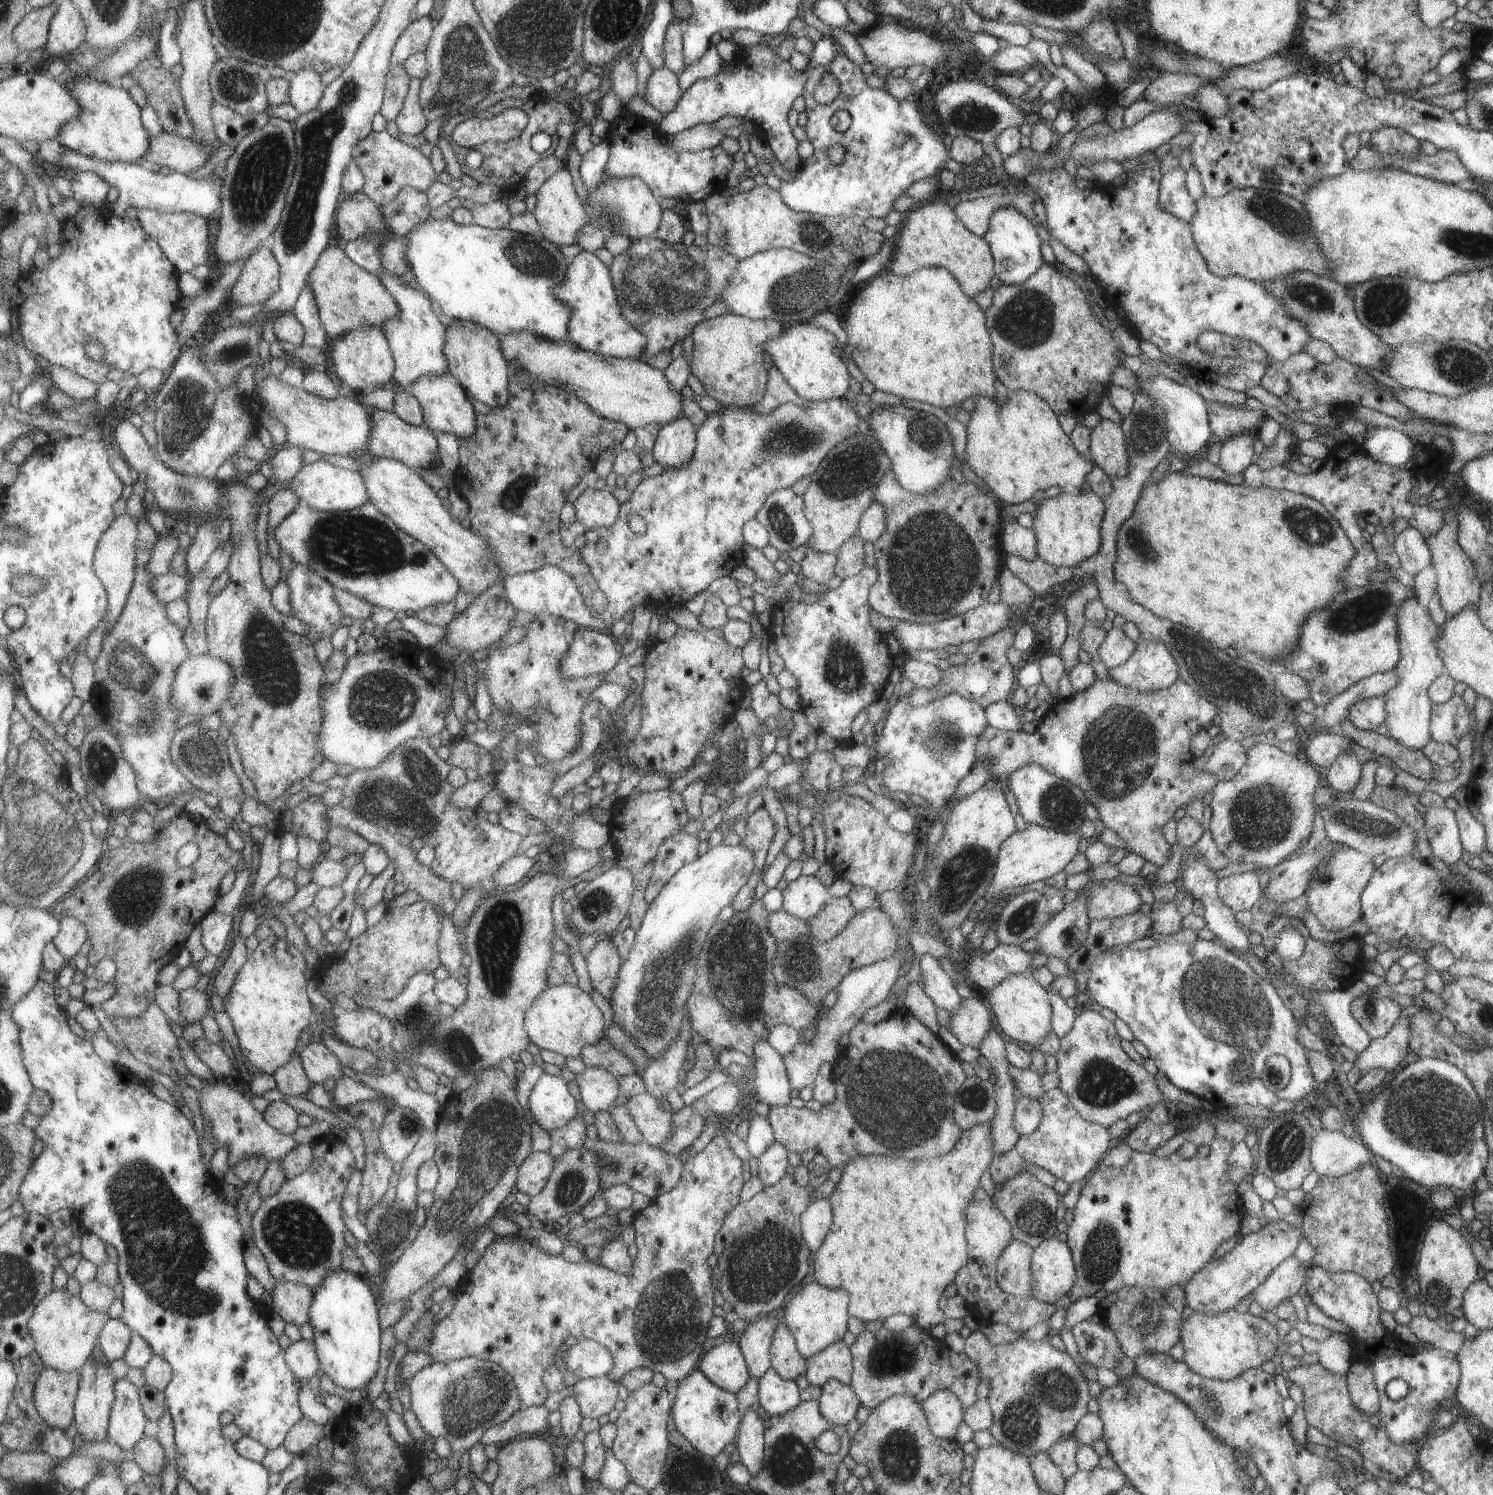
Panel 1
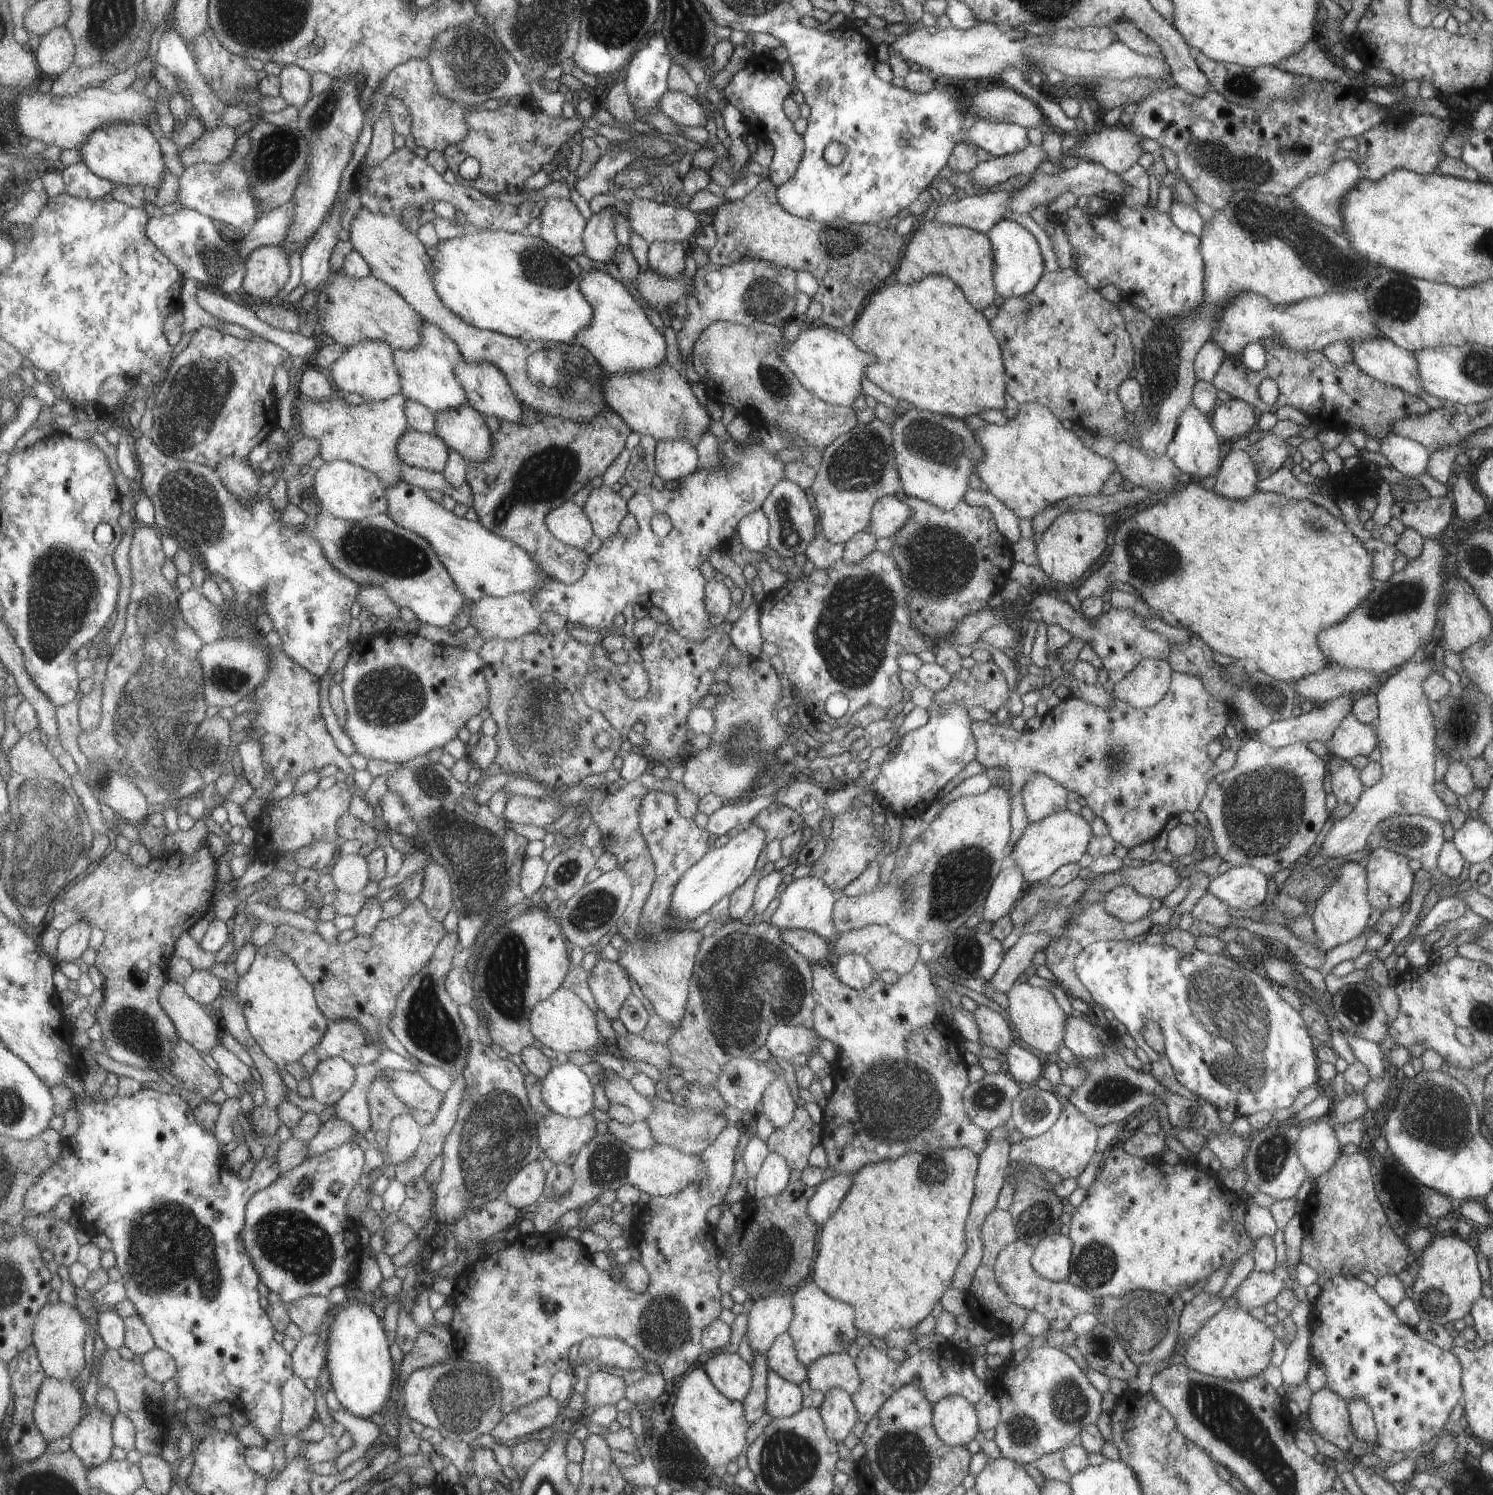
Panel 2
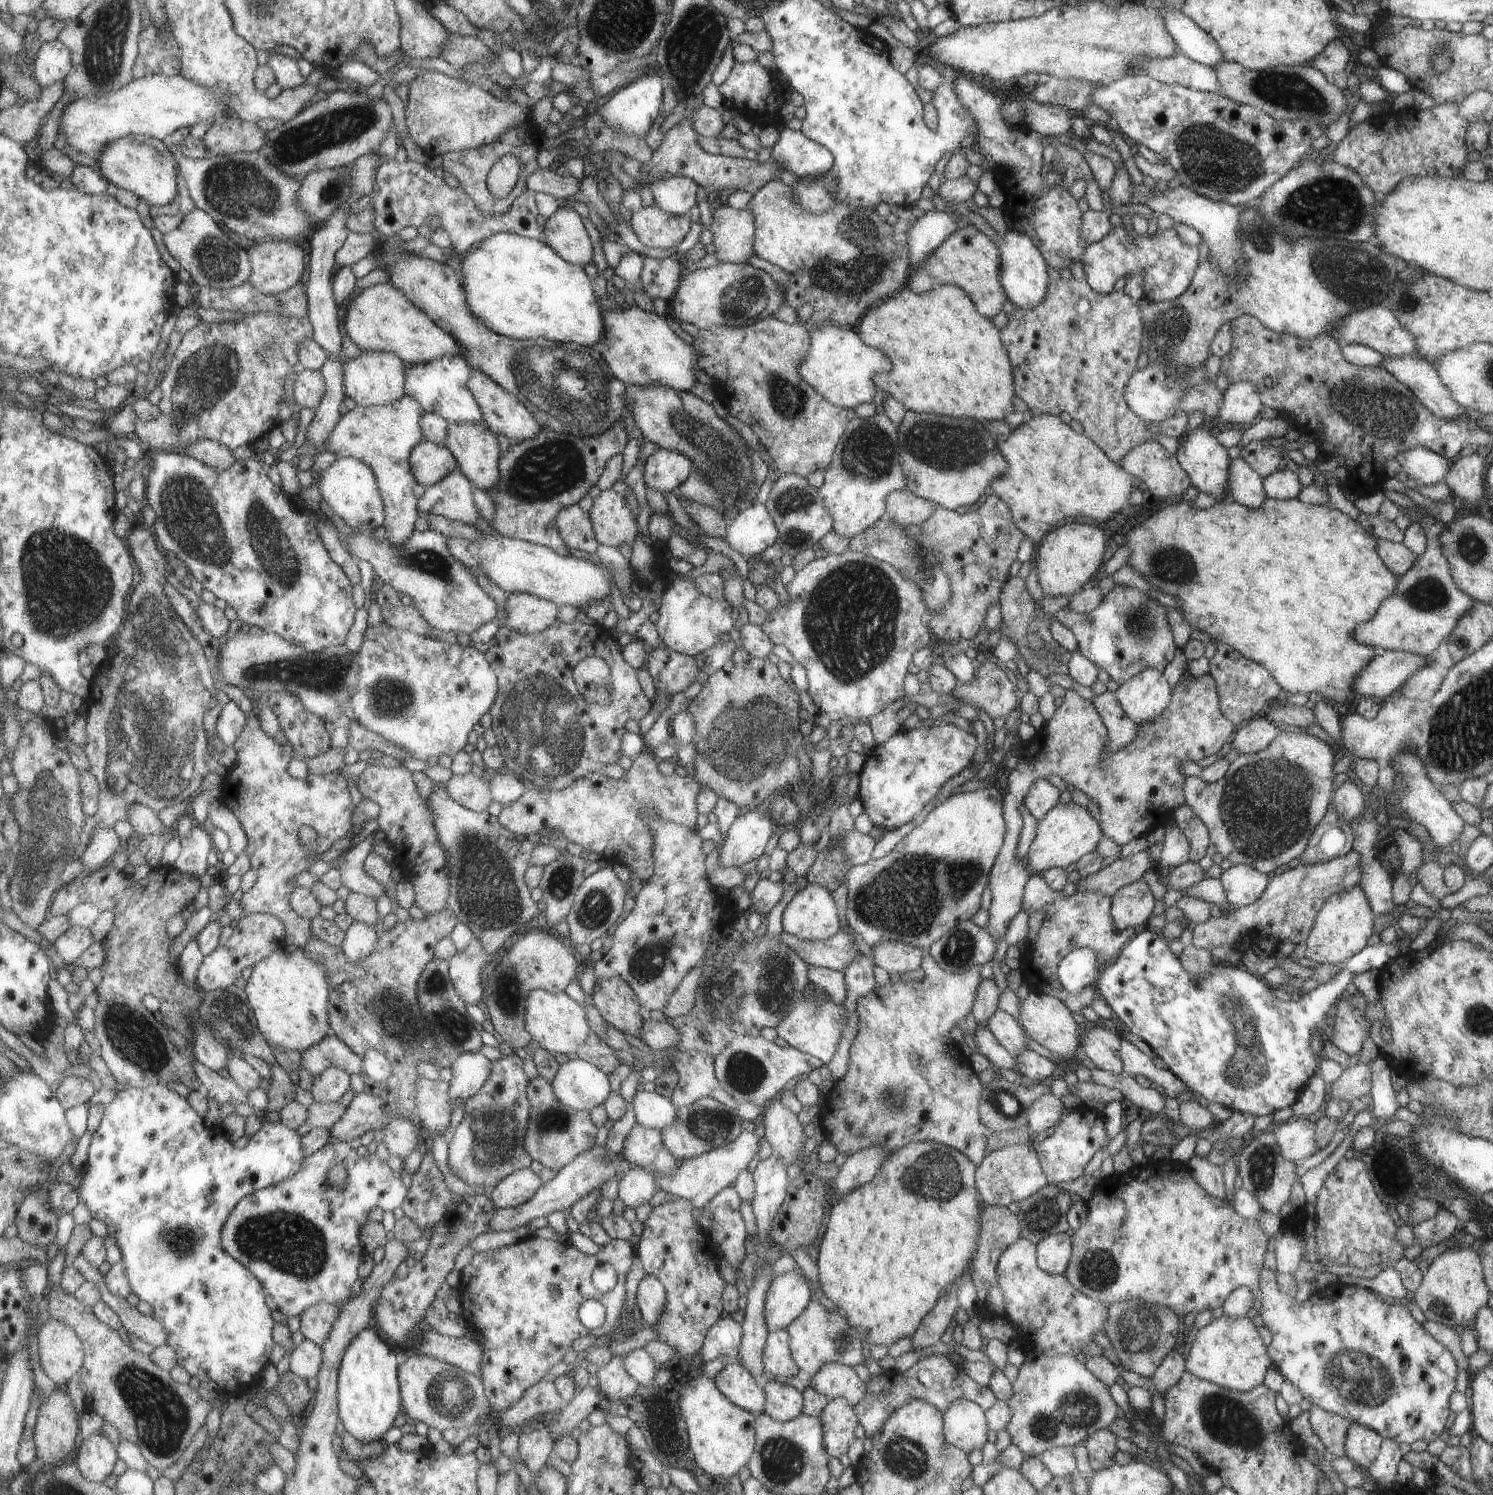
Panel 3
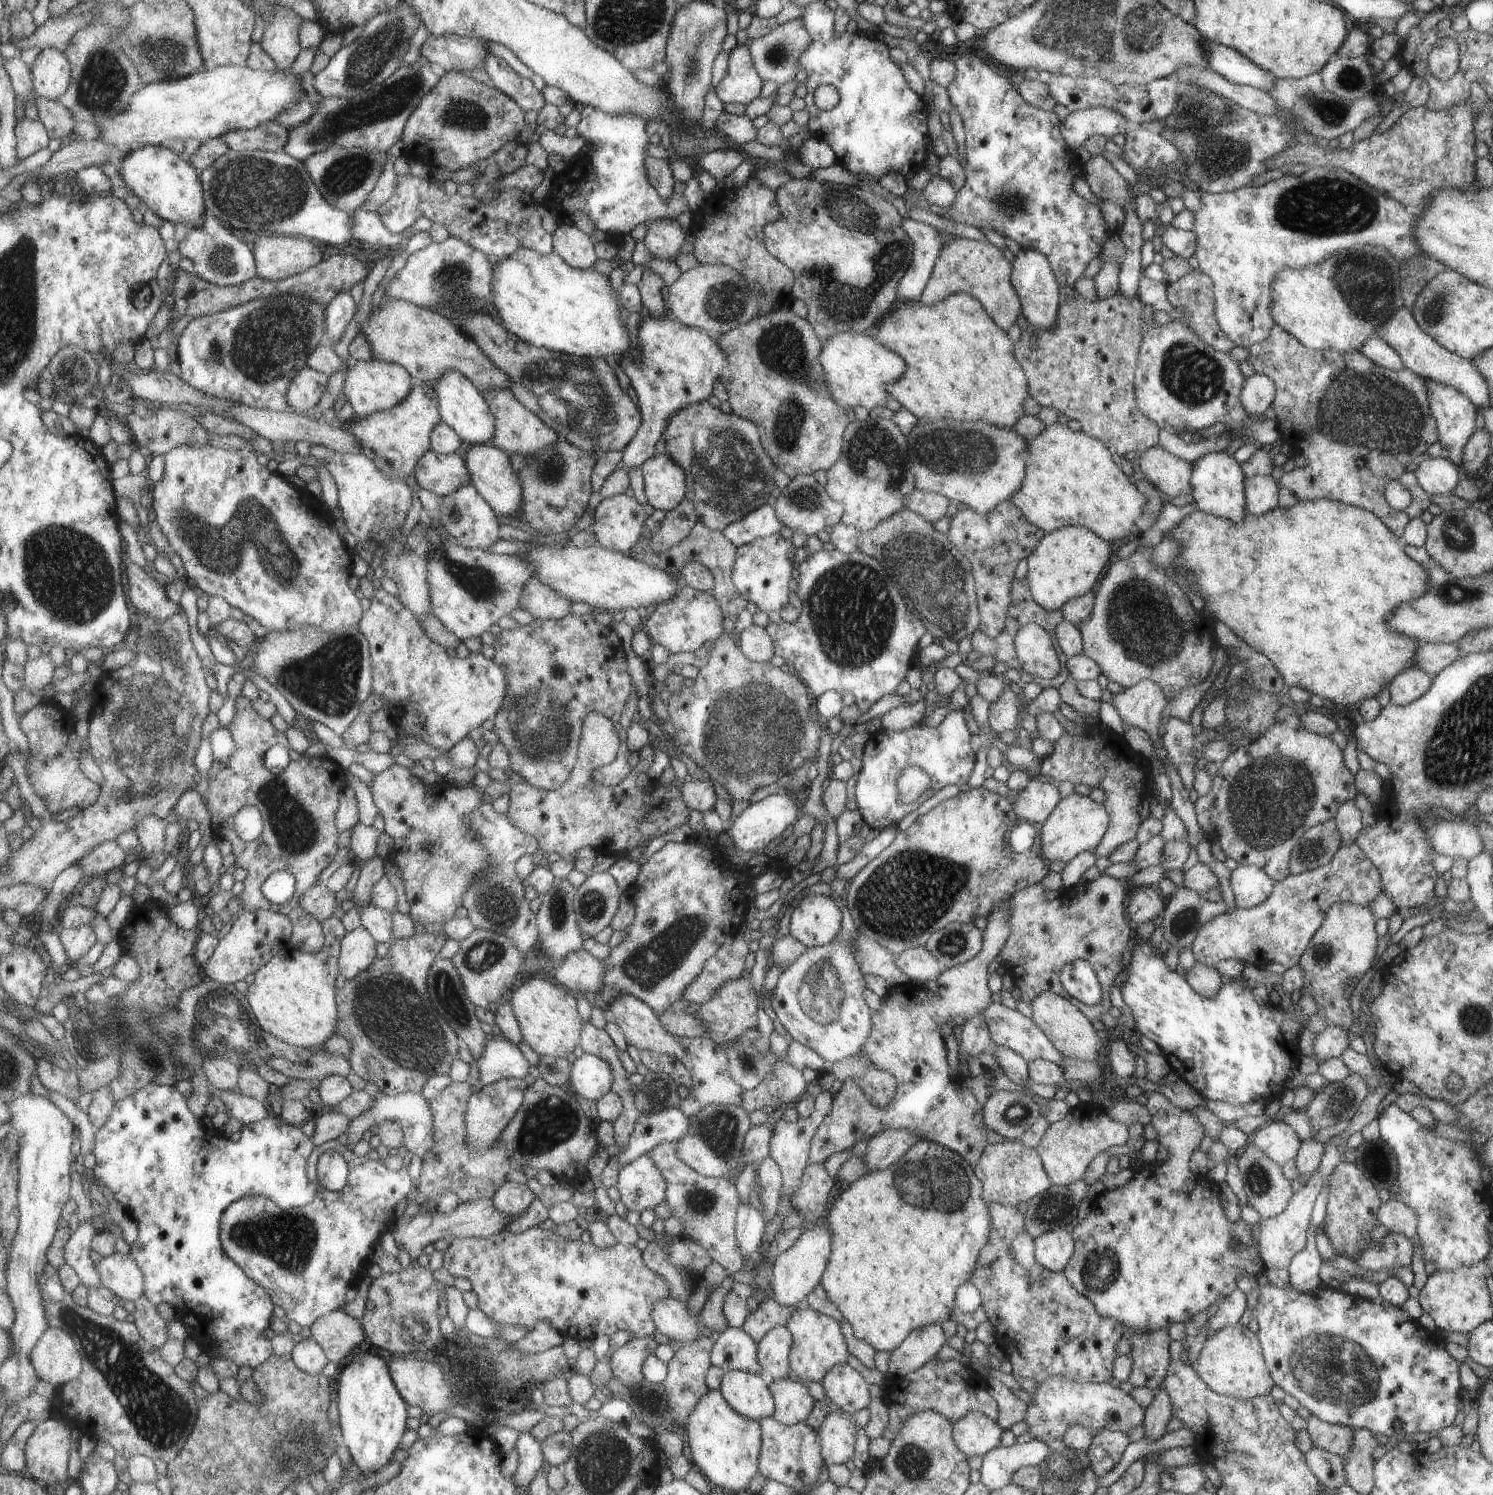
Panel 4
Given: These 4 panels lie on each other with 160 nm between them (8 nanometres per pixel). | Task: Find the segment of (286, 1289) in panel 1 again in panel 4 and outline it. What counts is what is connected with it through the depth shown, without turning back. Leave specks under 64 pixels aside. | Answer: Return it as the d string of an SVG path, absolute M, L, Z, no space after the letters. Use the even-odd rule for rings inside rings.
M342 1308L327 1316L323 1316L321 1320L317 1320L310 1328L311 1336L325 1349L327 1358L335 1365L367 1338L362 1322L349 1316Z

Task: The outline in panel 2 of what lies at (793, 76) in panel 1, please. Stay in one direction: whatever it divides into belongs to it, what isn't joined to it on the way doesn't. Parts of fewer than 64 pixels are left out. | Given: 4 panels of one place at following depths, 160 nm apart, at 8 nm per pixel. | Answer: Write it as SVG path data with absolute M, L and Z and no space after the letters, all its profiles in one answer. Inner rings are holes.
M769 55L750 57L744 68L737 71L721 90L726 102L737 108L745 120L759 120L760 137L772 146L772 159L768 166L768 179L778 187L789 180L796 171L797 163L802 157L804 144L800 135L795 132L792 122L783 112L783 101L793 86L781 77L780 65Z

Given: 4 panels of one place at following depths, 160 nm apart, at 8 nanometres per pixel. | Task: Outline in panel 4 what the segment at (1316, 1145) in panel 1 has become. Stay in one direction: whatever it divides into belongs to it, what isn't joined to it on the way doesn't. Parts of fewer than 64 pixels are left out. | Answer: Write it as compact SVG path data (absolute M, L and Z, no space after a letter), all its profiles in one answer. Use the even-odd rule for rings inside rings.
M1278 1117L1253 1130L1248 1136L1248 1143L1257 1146L1259 1152L1264 1152L1267 1158L1282 1165L1296 1158L1301 1140L1290 1125Z

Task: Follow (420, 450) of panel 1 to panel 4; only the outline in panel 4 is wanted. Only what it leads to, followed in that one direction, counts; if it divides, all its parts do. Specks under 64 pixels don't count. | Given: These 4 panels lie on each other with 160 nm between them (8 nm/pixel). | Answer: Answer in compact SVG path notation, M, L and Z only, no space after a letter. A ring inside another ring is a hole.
M433 448L419 459L414 475L420 487L434 492L439 498L472 480L467 460L460 452L439 454Z

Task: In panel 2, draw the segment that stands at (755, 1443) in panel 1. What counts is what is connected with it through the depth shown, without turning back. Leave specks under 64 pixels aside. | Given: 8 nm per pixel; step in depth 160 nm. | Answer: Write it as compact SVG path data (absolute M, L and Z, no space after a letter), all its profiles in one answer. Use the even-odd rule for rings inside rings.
M753 1353L753 1357L751 1390L740 1402L744 1406L744 1416L749 1424L759 1420L765 1412L766 1374L769 1369L765 1356Z

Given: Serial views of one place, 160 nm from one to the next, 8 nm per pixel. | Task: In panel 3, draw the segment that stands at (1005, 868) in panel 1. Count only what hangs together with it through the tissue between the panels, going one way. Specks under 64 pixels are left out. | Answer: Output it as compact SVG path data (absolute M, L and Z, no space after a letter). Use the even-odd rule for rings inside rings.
M1073 801L1065 804L1057 803L1043 819L1037 821L1035 834L1029 845L1024 865L1033 875L1040 875L1053 867L1065 869L1071 862L1075 862L1085 853L1091 852L1102 835L1100 825L1089 816L1085 808L1075 805Z

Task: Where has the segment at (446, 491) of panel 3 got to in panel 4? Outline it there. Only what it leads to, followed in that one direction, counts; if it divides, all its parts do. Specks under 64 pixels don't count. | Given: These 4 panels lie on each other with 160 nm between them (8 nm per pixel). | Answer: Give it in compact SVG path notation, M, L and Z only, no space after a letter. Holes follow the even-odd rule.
M472 482L461 485L456 491L441 497L439 508L441 524L464 547L487 551L491 545L500 541L499 528L501 526L497 520L498 514Z

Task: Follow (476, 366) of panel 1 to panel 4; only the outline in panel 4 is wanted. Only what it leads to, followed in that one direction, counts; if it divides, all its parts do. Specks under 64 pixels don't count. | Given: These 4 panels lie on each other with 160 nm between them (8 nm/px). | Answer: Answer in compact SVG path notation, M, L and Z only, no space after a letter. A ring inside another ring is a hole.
M493 389L484 392L493 414L496 416L496 434L490 440L490 444L508 452L509 454L521 454L523 457L534 455L544 448L552 447L553 443L559 443L561 436L552 429L536 412L529 410L515 395L511 389Z

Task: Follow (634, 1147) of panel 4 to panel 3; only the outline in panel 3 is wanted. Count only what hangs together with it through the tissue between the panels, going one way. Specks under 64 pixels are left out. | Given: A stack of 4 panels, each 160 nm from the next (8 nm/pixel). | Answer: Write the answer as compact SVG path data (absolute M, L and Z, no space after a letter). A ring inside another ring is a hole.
M637 1090L632 1100L636 1123L660 1131L675 1118L677 1108L665 1097L654 1092Z

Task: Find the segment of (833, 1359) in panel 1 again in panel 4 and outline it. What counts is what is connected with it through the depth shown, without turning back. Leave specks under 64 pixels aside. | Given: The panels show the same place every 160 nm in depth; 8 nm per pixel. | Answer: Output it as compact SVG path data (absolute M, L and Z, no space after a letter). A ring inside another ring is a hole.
M847 1363L836 1364L819 1384L823 1387L825 1398L833 1403L835 1408L850 1415L865 1408L869 1402L865 1380Z

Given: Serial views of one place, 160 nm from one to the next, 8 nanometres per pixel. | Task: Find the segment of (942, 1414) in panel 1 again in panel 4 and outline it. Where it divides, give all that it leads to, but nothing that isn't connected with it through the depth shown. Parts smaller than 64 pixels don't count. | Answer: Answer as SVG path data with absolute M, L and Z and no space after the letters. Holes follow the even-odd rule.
M969 1411L953 1423L953 1440L965 1456L983 1456L999 1446L1003 1429L982 1412Z

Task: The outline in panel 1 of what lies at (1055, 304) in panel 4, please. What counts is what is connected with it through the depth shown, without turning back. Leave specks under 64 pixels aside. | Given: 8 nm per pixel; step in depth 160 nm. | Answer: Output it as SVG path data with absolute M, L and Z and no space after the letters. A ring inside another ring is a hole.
M1001 207L989 217L988 229L982 236L988 241L989 248L995 261L995 275L1006 285L1021 284L1027 280L1042 264L1043 258L1039 254L1039 236L1035 226L1017 212L1013 207Z

